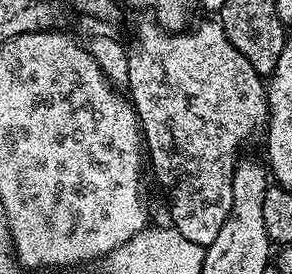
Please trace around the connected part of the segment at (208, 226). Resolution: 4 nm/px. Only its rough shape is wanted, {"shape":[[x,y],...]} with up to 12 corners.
{"shape":[[218,21],[136,28],[129,101],[170,225],[233,208],[264,79]]}

